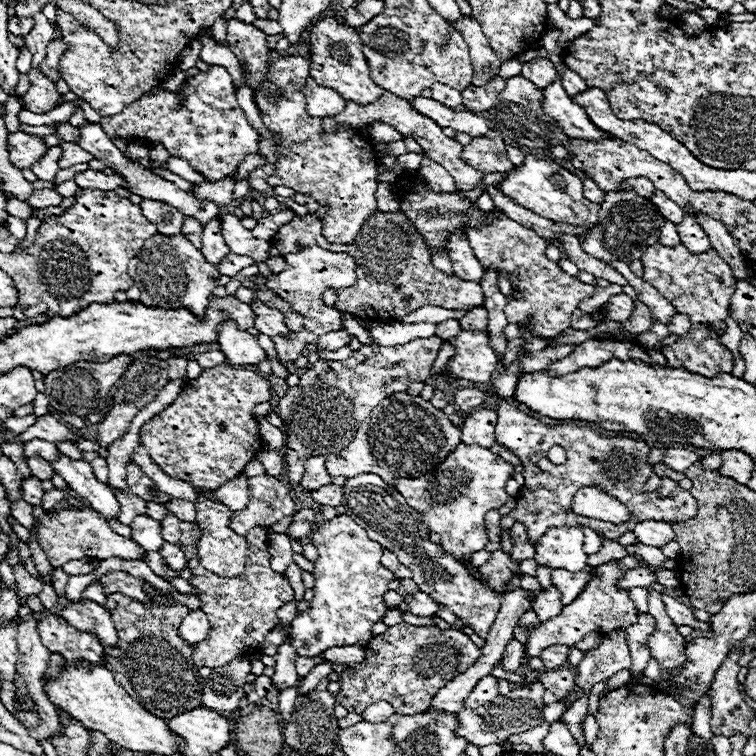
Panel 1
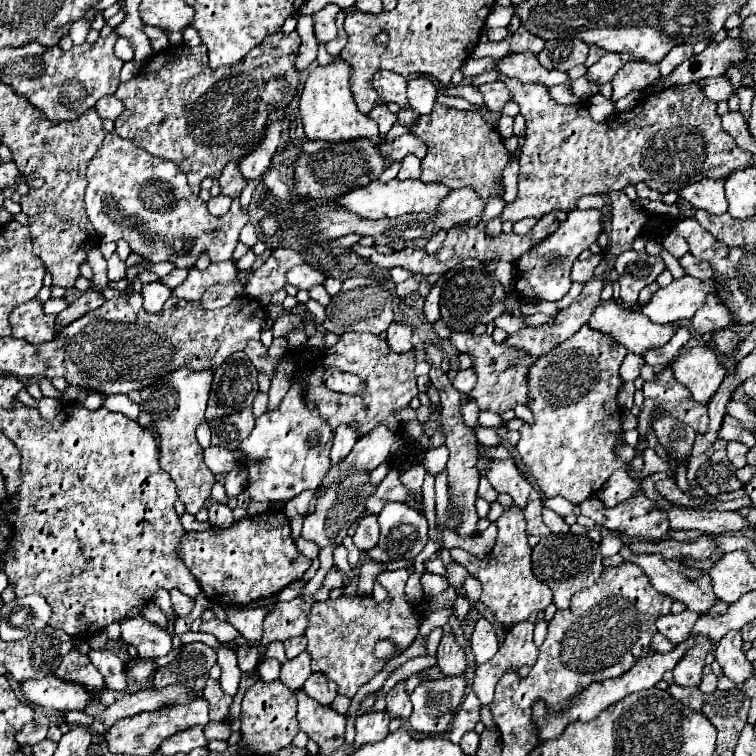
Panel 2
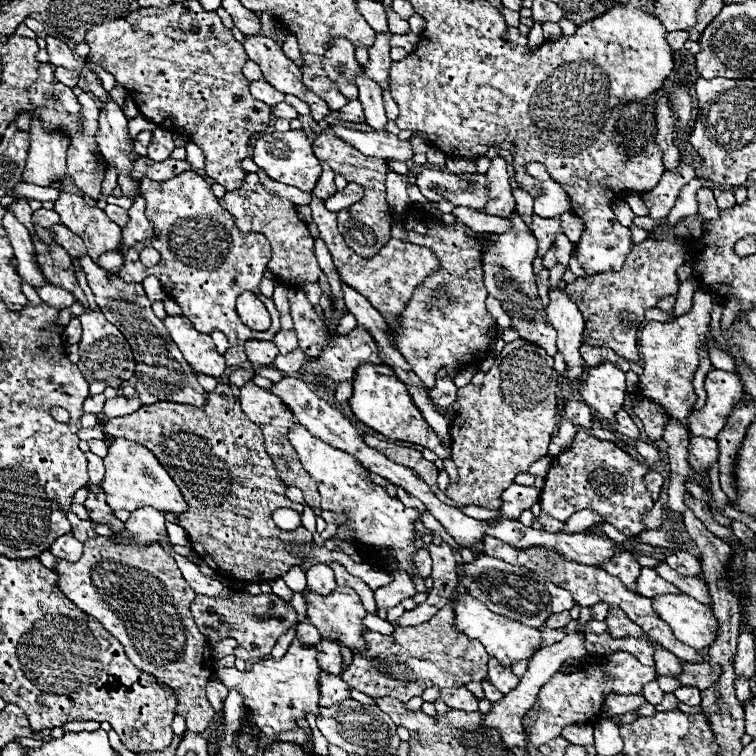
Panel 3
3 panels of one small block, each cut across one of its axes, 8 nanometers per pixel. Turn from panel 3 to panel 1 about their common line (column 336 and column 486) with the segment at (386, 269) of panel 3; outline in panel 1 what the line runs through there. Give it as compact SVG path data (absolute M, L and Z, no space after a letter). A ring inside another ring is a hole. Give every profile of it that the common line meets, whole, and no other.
M490 214L490 224L488 228L480 230L468 230L468 240L474 250L474 256L484 268L494 268L496 272L506 272L508 278L512 274L518 274L518 290L522 298L516 298L506 304L506 318L510 324L524 324L526 320L532 322L530 334L538 338L556 338L560 332L570 328L570 316L578 308L578 304L590 296L594 296L596 288L592 284L582 284L578 282L576 276L568 276L560 272L560 268L550 262L544 256L546 250L546 240L540 238L536 232L530 228L520 226L518 222L510 220L508 216L496 218Z

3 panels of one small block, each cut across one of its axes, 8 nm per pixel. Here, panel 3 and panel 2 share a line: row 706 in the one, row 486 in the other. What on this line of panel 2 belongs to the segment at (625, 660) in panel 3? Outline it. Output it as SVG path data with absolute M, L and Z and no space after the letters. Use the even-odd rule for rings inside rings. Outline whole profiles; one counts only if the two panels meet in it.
M586 324L566 342L556 346L550 354L536 360L530 368L530 404L528 408L534 414L534 424L524 424L520 428L520 440L516 450L522 462L530 468L538 488L546 496L562 496L572 504L580 504L594 496L610 478L610 474L618 468L626 468L624 462L614 454L616 444L622 442L622 426L620 426L620 408L616 402L618 388L622 386L622 378L618 374L620 364L628 350L612 342L608 334L596 332Z

